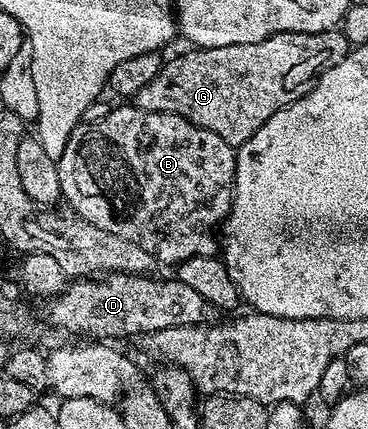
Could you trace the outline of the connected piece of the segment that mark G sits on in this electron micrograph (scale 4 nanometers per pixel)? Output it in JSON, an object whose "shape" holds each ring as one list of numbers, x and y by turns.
{"shape":[[341,30,320,33,285,31,264,41,186,49,175,59,167,58,160,73,133,97,133,106,156,113,172,113,224,137,235,149,242,146,268,117,300,101,332,65,340,65,352,50]]}

